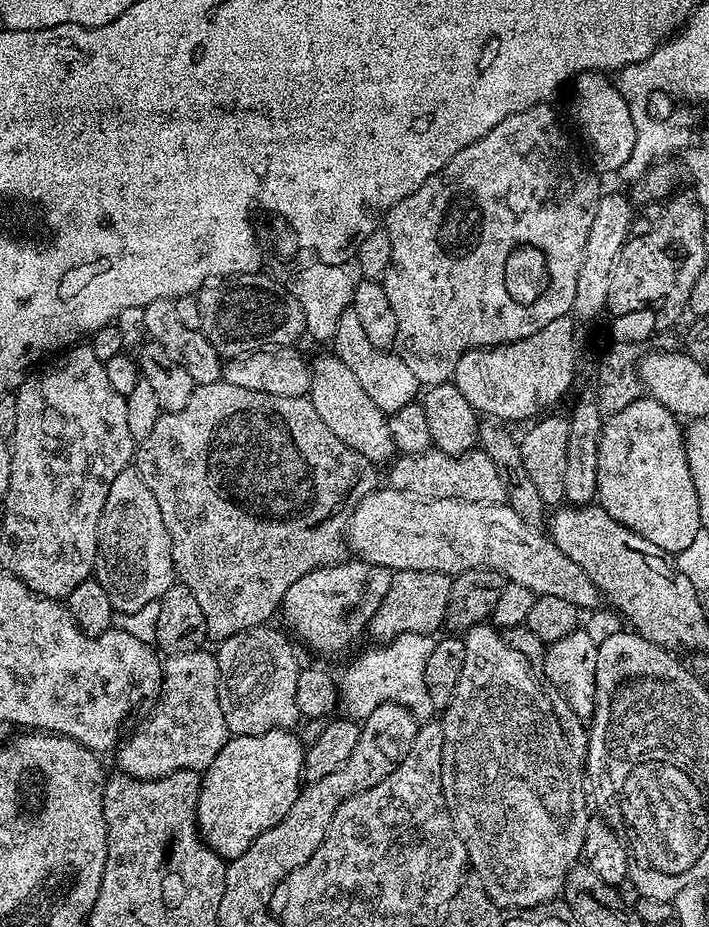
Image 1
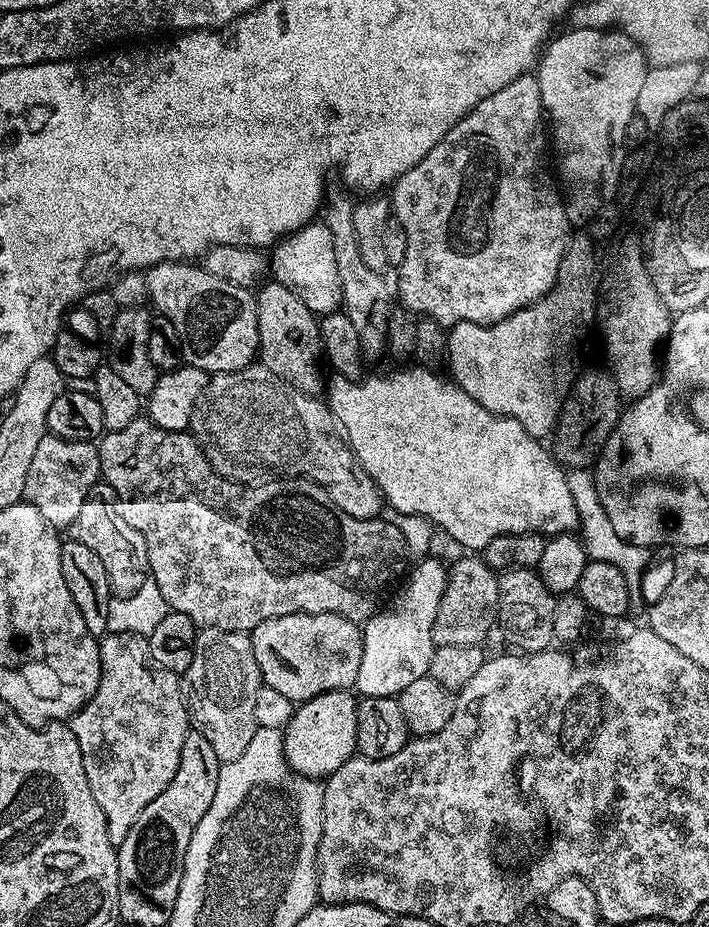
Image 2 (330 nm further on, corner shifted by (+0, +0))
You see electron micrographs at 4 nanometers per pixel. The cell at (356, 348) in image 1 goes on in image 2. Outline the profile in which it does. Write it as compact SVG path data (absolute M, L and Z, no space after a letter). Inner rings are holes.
M313 222L284 237L271 249L270 272L275 283L286 286L310 311L317 314L335 312L342 305L342 281L338 279L338 265L334 262L334 238L323 222Z

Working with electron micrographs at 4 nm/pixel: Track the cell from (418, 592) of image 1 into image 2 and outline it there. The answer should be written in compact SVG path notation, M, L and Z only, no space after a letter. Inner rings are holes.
M464 554L448 568L448 581L438 606L438 618L434 618L432 643L436 648L442 646L483 645L488 631L498 620L498 586L497 573L486 561L476 554Z

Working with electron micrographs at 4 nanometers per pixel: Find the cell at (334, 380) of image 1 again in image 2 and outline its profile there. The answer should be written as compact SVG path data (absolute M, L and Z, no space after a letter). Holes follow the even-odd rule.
M275 282L261 283L255 297L260 335L259 363L297 390L309 394L319 393L319 388L320 391L322 388L322 343L317 313L310 311L302 302L302 298L298 298L298 294Z

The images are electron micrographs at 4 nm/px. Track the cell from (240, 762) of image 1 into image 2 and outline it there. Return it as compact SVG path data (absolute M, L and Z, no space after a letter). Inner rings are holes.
M351 691L323 692L303 701L293 711L290 722L283 728L286 762L298 774L327 778L353 756L357 755L358 700Z

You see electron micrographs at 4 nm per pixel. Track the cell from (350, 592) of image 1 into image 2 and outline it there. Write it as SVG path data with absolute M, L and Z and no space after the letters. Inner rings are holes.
M295 612L258 622L250 635L263 687L278 690L278 694L294 702L309 700L323 692L342 692L356 683L364 633L355 620L333 612L313 616L309 612Z

